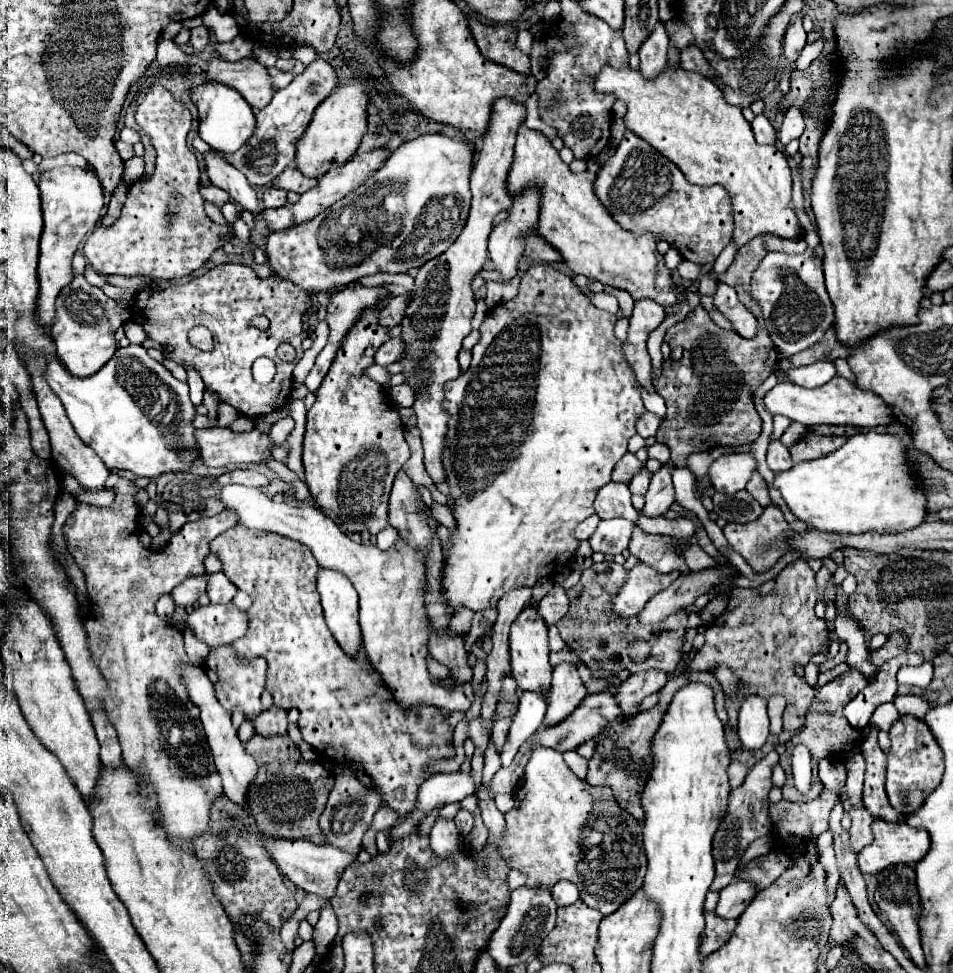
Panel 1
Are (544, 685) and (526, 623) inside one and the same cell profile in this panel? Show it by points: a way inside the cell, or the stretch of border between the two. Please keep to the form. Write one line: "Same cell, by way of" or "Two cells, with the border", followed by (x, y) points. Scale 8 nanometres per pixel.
Same cell, by way of (539, 674)

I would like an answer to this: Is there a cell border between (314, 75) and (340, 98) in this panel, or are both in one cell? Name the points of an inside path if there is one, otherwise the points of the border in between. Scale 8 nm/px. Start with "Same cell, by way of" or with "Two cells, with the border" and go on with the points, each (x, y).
Two cells, with the border (302, 137), (319, 104), (322, 104), (338, 85)

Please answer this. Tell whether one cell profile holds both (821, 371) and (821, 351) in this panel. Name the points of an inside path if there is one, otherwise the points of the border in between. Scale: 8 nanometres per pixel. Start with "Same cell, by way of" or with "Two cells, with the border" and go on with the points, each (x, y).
Two cells, with the border (788, 357), (788, 363), (791, 363), (794, 367), (808, 366), (821, 360), (834, 362)

